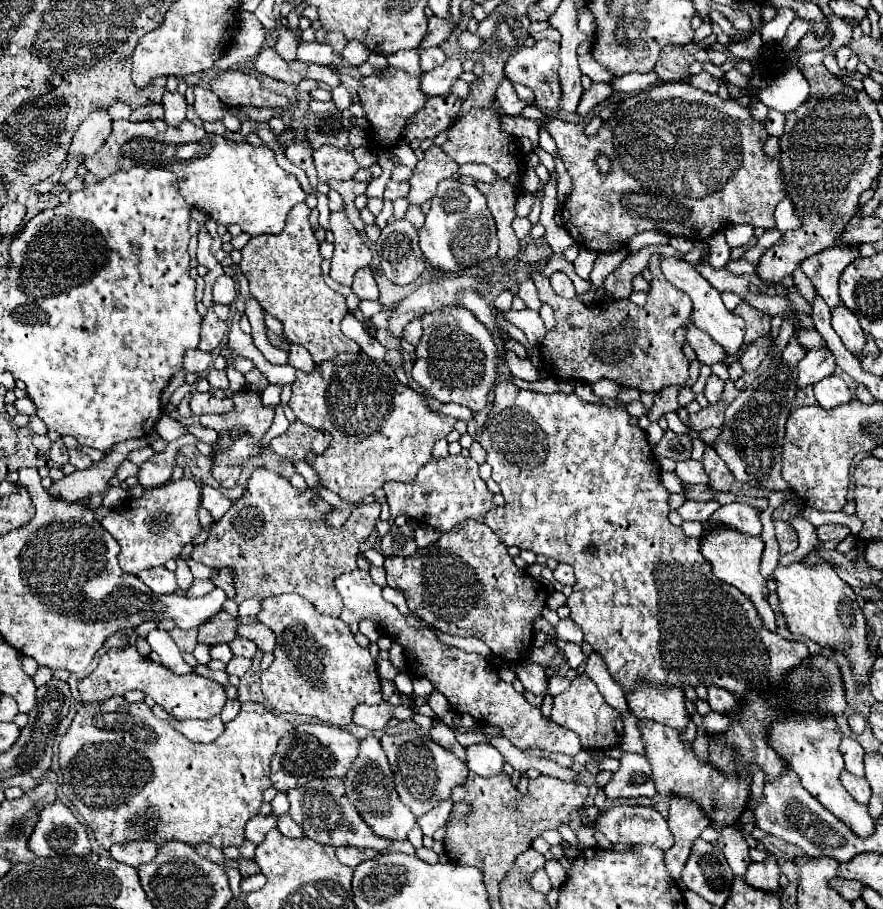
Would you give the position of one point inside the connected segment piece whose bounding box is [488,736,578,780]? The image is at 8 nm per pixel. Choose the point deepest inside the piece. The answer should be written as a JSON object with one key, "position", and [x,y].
{"position":[521,761]}

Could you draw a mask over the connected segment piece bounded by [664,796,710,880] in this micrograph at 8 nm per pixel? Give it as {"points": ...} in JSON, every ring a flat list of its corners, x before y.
{"points":[[672,796,670,800,670,816,668,816,670,832,674,834,674,846,664,852,666,870,674,880,680,880,680,872,690,854,692,842,700,836,700,832,710,824,706,812,696,806,692,800,682,796]]}

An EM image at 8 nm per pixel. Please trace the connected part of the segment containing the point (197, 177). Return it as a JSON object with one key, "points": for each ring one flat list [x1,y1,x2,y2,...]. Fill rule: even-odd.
{"points":[[118,120,112,124,112,134,104,146,86,158,84,166,98,180,132,166,168,168,178,176,180,194,190,206,206,210,218,224,238,224,250,236,280,234,290,208,306,200,296,176,286,174,276,164,274,152,268,146,230,142,222,136,206,134,204,128,188,120,178,128,168,126,164,120]]}

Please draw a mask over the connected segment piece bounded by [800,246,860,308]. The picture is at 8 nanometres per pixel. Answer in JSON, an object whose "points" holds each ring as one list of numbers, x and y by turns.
{"points":[[838,246,828,248,828,252,820,252,820,256,810,256,802,262,802,272,812,280,818,296,824,298,828,308,840,306,838,296,838,280,848,264,858,258,858,248]]}

